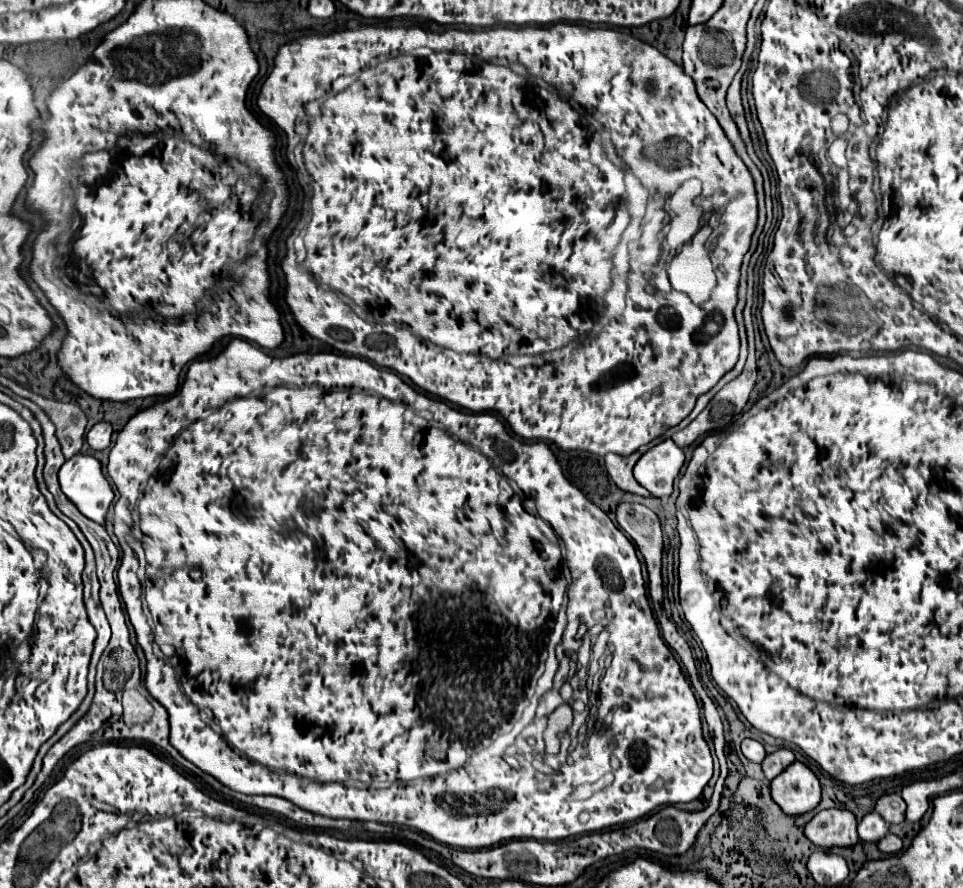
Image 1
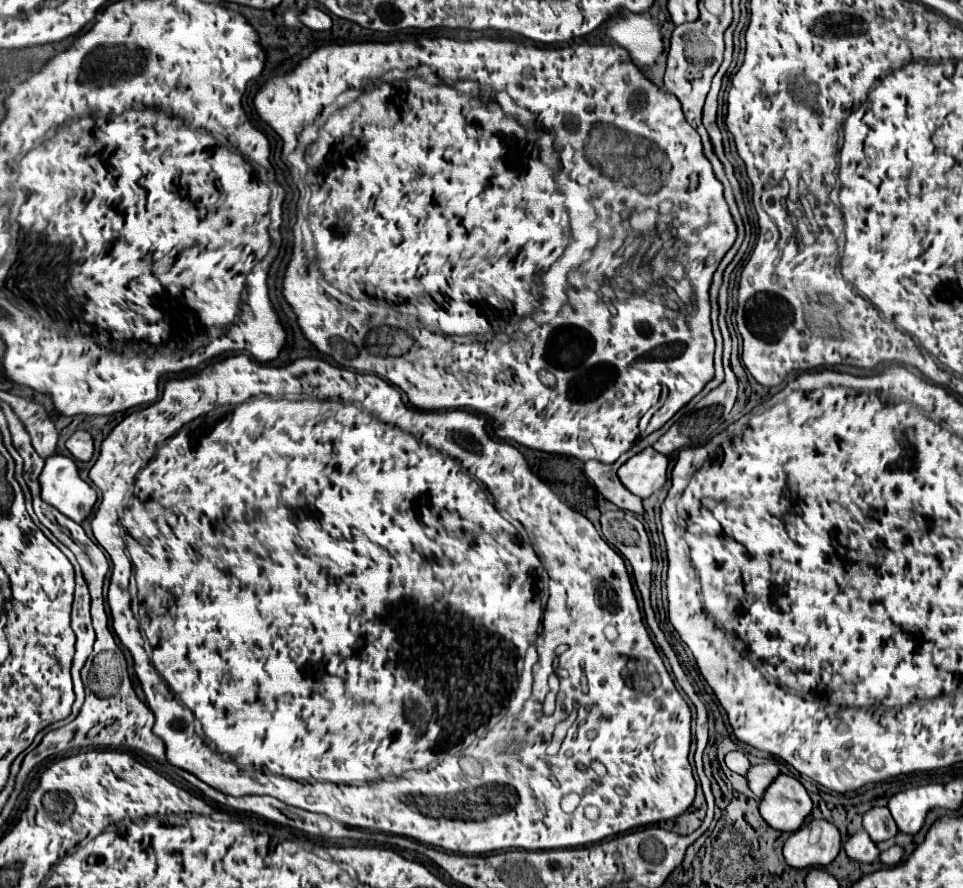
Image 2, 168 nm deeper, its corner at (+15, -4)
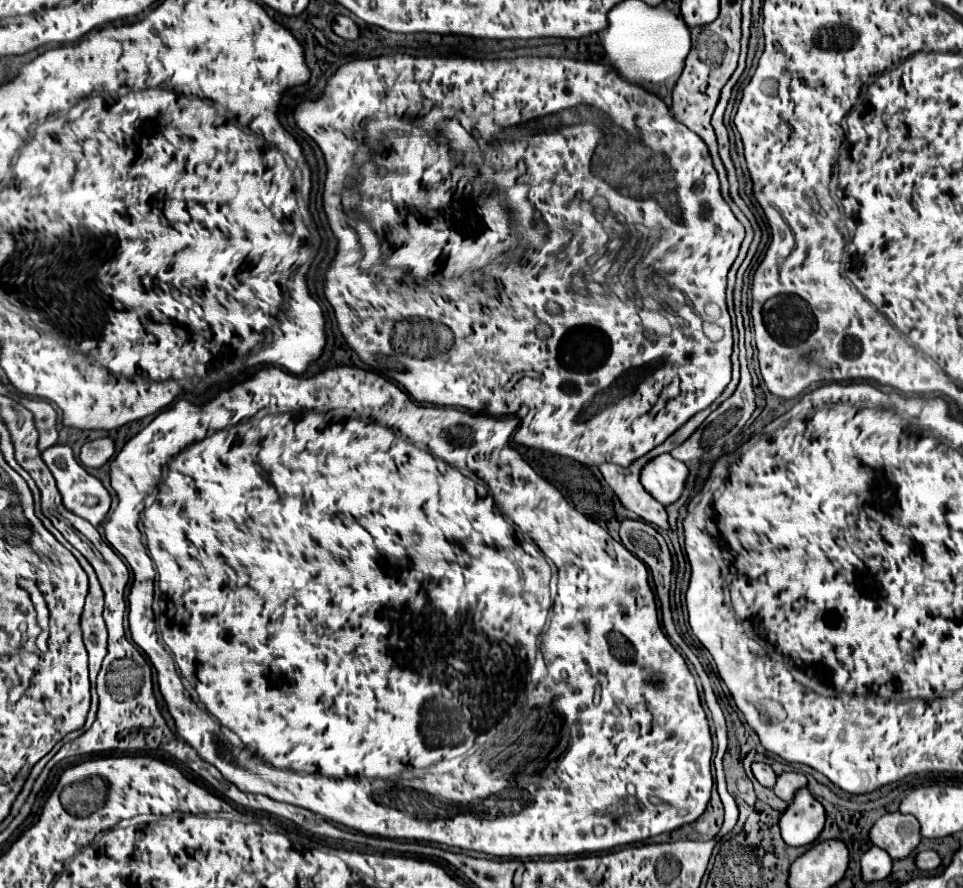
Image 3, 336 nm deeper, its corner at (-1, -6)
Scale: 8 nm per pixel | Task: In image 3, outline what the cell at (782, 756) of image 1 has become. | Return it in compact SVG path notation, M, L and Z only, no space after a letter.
M784 772L778 776L778 782L774 786L774 794L786 802L790 802L794 798L794 794L802 788L808 786L808 780L804 774L800 772Z

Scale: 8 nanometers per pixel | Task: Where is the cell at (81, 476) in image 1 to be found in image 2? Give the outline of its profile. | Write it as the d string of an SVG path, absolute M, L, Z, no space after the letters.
M54 454L46 458L46 466L40 474L40 488L42 500L74 522L84 522L96 504L94 488L80 478L70 456Z

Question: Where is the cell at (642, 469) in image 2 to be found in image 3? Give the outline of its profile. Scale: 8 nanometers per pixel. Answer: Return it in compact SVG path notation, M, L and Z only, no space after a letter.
M662 454L644 466L640 482L660 504L670 506L682 496L686 478L686 464L670 454Z

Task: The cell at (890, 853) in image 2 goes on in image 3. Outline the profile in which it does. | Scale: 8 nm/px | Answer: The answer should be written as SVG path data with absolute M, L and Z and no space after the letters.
M928 850L928 852L918 852L916 856L916 866L920 870L934 870L940 866L940 856L934 852L934 850Z

